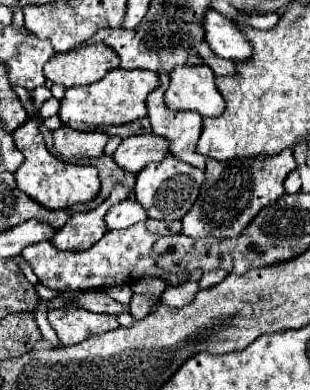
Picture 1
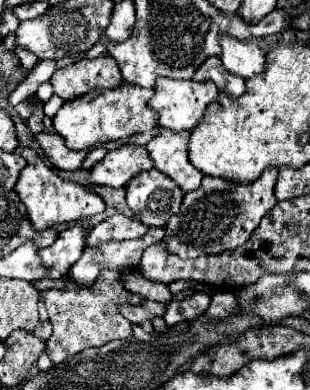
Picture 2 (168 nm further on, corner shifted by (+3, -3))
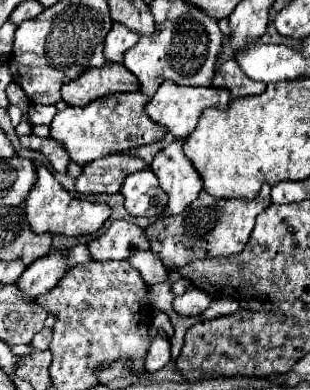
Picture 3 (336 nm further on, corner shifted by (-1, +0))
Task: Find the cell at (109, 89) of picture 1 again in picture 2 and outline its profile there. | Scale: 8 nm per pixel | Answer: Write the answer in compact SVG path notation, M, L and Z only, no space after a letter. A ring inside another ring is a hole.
M123 82L113 90L91 90L81 98L65 102L53 116L53 128L65 138L65 144L71 150L85 150L93 148L95 144L121 140L125 136L151 130L153 126L157 126L157 112L149 106L153 94L153 88L133 86L129 82Z

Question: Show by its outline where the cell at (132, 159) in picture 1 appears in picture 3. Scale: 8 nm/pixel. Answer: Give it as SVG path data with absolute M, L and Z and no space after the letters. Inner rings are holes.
M121 153L121 155L107 155L105 159L95 159L83 167L83 173L75 181L75 191L85 195L97 193L119 193L121 183L127 175L141 171L145 167L143 159Z

